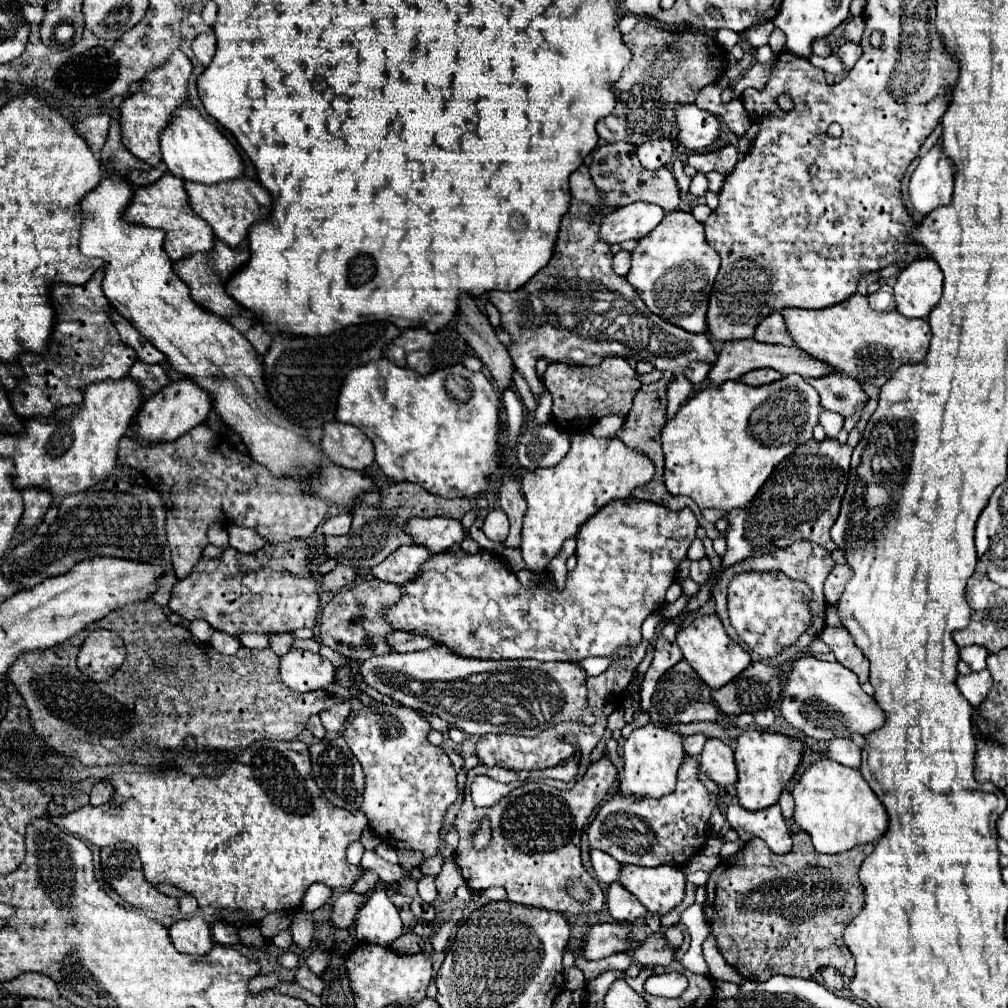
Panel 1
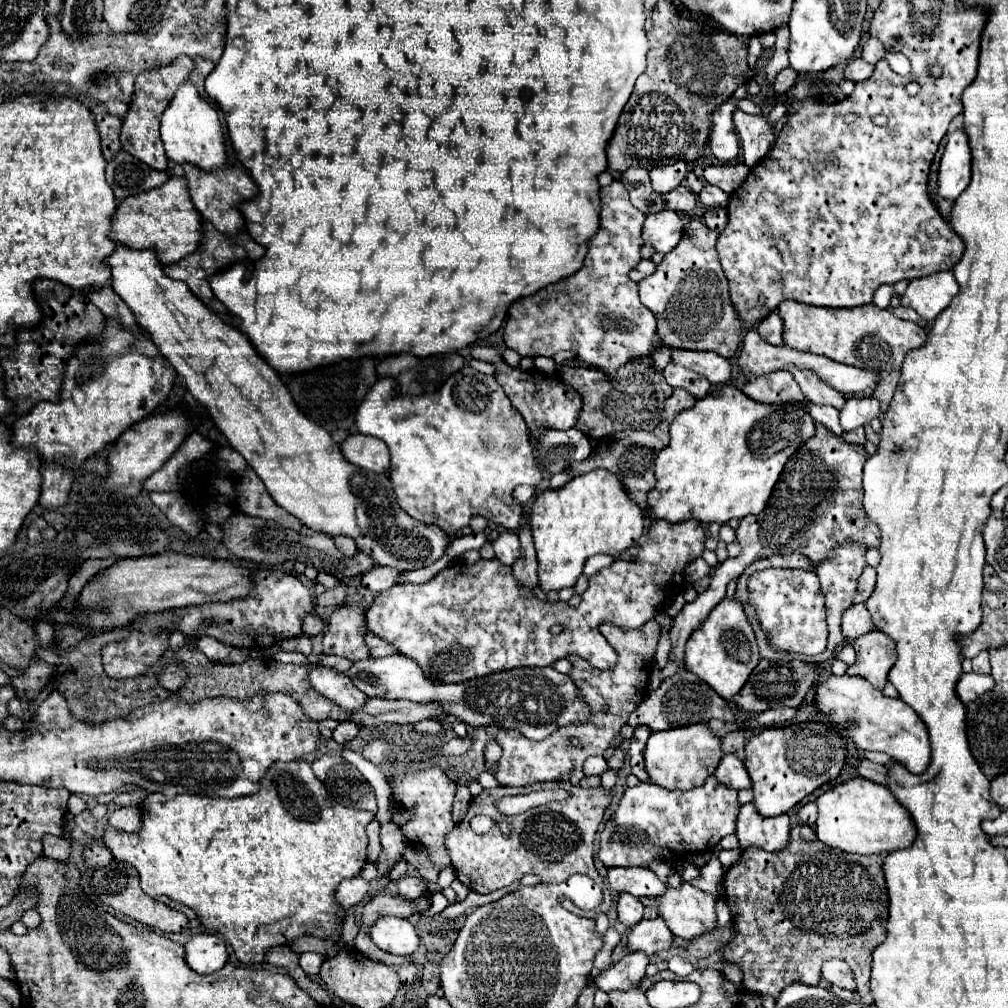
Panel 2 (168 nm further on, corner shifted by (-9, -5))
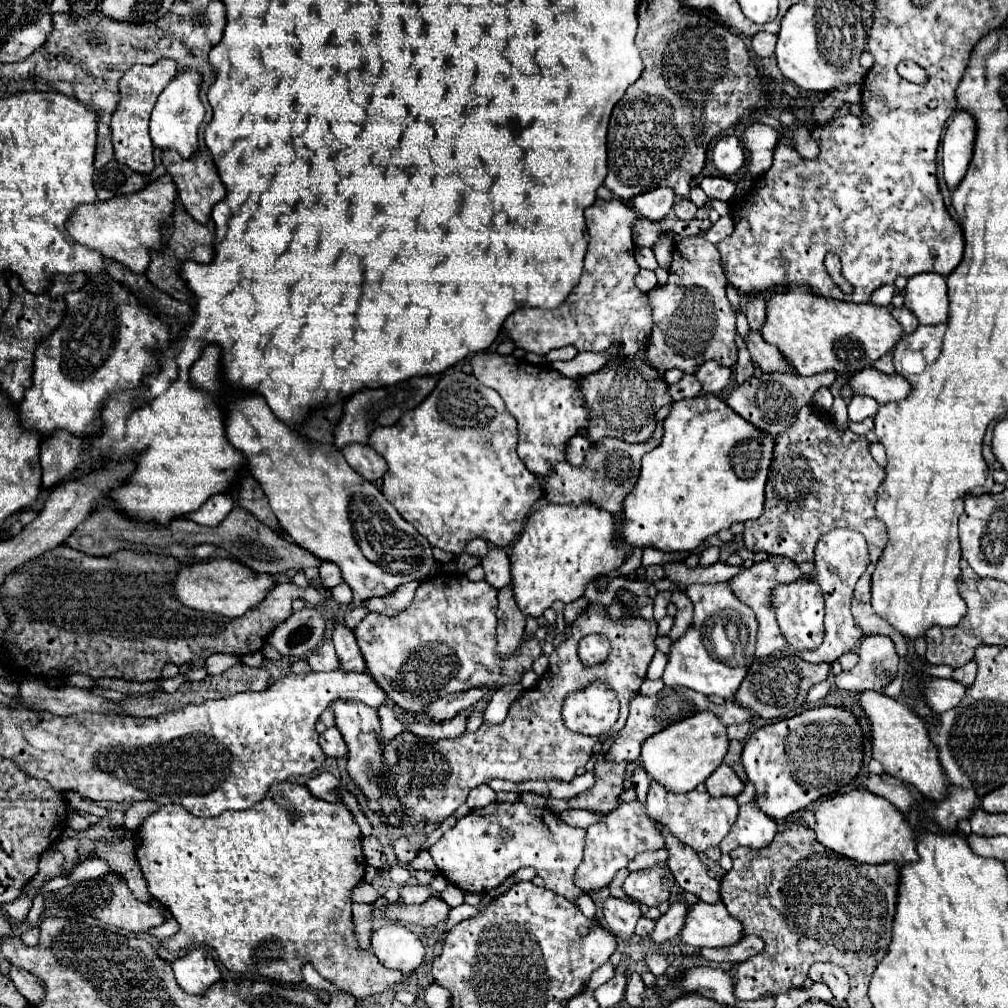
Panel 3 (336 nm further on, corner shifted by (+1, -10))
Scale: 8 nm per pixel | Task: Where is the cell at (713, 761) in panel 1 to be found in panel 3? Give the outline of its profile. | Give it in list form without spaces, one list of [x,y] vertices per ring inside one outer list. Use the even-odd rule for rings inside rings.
[[[720,765],[708,779],[706,779],[706,789],[712,797],[722,797],[730,795],[736,797],[738,793],[744,791],[744,783],[736,777],[736,773],[728,765]]]

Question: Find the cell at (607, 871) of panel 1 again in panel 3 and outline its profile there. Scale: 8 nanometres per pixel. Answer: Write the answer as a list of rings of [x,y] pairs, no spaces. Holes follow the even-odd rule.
[[[652,865],[652,869],[630,873],[624,879],[624,893],[630,899],[640,901],[646,907],[658,907],[670,897],[670,891],[662,887],[662,879],[674,879],[668,865]]]

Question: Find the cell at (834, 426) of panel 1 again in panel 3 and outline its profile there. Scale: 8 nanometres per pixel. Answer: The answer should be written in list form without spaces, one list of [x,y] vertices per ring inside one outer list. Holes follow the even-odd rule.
[[[856,395],[852,397],[850,405],[848,405],[848,417],[852,421],[862,421],[866,417],[872,417],[876,415],[876,411],[880,409],[880,405],[876,407],[876,401],[872,397],[866,397],[866,395]]]

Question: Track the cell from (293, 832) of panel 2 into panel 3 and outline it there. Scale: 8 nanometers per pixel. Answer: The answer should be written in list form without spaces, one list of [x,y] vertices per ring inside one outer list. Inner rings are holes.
[[[290,781],[276,783],[274,787],[270,787],[268,793],[270,795],[266,795],[266,799],[262,799],[262,803],[256,803],[250,811],[224,811],[222,815],[208,817],[208,819],[190,815],[186,809],[182,809],[178,805],[164,805],[164,807],[160,807],[156,813],[152,813],[144,821],[144,829],[140,827],[136,831],[136,857],[138,857],[138,863],[142,867],[144,879],[148,883],[150,895],[154,899],[158,899],[160,905],[170,909],[172,917],[180,925],[180,931],[174,937],[160,939],[160,947],[164,947],[164,949],[168,949],[172,953],[178,953],[178,951],[184,951],[184,949],[192,949],[196,945],[208,945],[208,947],[212,947],[218,953],[218,959],[232,973],[252,973],[252,975],[264,977],[268,981],[282,981],[282,983],[290,983],[290,985],[302,983],[302,965],[312,963],[314,969],[324,979],[334,983],[338,989],[354,995],[356,999],[382,993],[382,991],[394,987],[396,983],[400,983],[402,977],[398,975],[398,971],[386,971],[386,967],[382,967],[378,963],[378,959],[374,957],[372,951],[362,951],[360,945],[358,945],[356,933],[354,933],[350,893],[352,893],[352,887],[356,887],[364,879],[366,859],[362,855],[360,829],[358,829],[356,821],[352,819],[350,811],[346,809],[346,805],[342,805],[342,803],[326,803],[322,799],[316,799],[314,795],[310,795],[306,791],[304,785],[290,783]]]

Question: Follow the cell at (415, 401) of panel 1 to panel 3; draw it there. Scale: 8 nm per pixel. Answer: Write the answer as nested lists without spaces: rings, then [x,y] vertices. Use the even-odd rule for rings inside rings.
[[[450,369],[442,375],[434,391],[414,411],[408,411],[394,427],[378,427],[370,435],[370,447],[388,463],[388,475],[382,483],[382,495],[394,509],[422,533],[432,547],[460,555],[468,541],[480,537],[492,547],[504,549],[514,543],[524,529],[534,503],[542,497],[542,485],[516,453],[518,427],[516,419],[504,407],[502,397],[478,383],[474,375]]]

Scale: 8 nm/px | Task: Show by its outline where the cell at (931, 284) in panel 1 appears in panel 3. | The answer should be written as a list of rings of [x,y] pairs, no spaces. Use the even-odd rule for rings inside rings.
[[[922,273],[908,279],[904,289],[904,305],[918,317],[922,325],[938,325],[948,321],[948,287],[938,273]]]

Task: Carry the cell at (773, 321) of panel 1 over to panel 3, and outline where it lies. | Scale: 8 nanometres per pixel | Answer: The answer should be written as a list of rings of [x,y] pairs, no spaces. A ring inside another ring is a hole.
[[[754,295],[746,299],[744,305],[746,317],[748,317],[748,325],[752,331],[760,331],[764,319],[766,319],[766,299],[762,295]]]

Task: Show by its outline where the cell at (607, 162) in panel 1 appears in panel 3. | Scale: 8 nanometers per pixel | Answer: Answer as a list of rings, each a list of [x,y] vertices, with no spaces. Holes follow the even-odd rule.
[[[678,199],[678,201],[674,203],[674,209],[672,209],[672,211],[674,211],[674,215],[676,215],[678,219],[690,221],[690,219],[694,219],[698,207],[696,207],[694,203],[690,203],[690,199]]]

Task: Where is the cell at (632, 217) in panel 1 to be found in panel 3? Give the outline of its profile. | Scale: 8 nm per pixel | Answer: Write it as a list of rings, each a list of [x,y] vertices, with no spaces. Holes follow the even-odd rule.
[[[660,239],[660,241],[652,247],[652,251],[654,251],[654,255],[656,255],[656,259],[658,259],[660,267],[668,269],[668,267],[670,267],[670,263],[672,263],[674,243],[672,243],[672,241],[668,241],[668,239]]]

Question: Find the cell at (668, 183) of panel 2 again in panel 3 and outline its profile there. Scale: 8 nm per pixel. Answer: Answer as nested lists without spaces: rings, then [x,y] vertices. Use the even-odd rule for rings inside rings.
[[[660,187],[646,195],[638,195],[638,199],[632,199],[632,207],[636,209],[636,213],[648,221],[666,219],[672,205],[674,205],[674,193],[668,187]]]

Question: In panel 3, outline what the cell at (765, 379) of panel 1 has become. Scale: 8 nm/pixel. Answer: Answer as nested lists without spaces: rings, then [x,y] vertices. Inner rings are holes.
[[[826,371],[818,373],[812,377],[802,377],[802,375],[786,375],[786,373],[762,373],[760,377],[750,377],[742,385],[738,385],[726,399],[728,407],[736,411],[742,419],[752,423],[756,429],[760,429],[764,435],[776,437],[784,433],[798,417],[798,411],[804,405],[812,403],[812,395],[820,387],[830,387],[838,373]]]

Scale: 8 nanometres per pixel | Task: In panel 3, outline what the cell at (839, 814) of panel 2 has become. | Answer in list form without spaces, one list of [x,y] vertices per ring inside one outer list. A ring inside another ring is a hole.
[[[854,789],[848,791],[844,795],[834,795],[834,797],[826,797],[820,801],[820,805],[816,807],[816,839],[848,857],[854,859],[858,863],[868,863],[868,865],[880,865],[880,863],[914,863],[918,861],[918,853],[916,853],[916,833],[910,827],[908,819],[898,813],[898,809],[882,799],[880,795],[870,793],[868,789]]]

